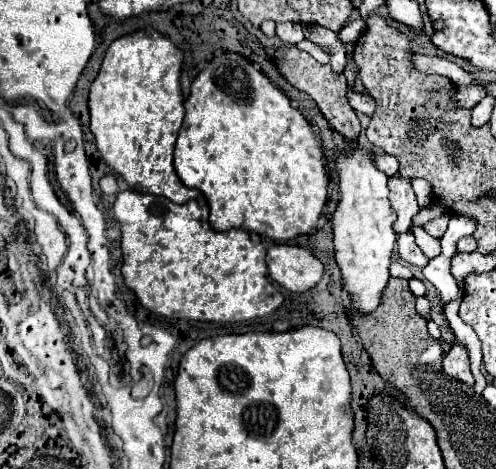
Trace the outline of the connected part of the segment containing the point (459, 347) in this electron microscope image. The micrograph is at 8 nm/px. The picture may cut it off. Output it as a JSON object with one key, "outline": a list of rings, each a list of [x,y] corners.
{"outline":[[[455,340],[455,344],[451,346],[451,350],[447,352],[447,356],[443,358],[443,372],[447,376],[453,376],[455,380],[461,380],[463,384],[473,386],[473,374],[469,370],[469,356],[467,356],[467,348]]]}

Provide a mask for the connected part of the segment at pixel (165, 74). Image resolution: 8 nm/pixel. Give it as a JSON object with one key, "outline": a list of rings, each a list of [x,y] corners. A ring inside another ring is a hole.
{"outline":[[[133,32],[117,38],[105,52],[101,62],[101,70],[91,84],[89,92],[89,112],[91,112],[91,132],[97,142],[97,150],[103,160],[125,178],[131,190],[141,194],[165,196],[177,204],[185,204],[201,196],[199,190],[185,188],[181,184],[175,168],[173,168],[173,146],[177,140],[177,132],[183,124],[183,98],[179,86],[183,52],[159,32]]]}

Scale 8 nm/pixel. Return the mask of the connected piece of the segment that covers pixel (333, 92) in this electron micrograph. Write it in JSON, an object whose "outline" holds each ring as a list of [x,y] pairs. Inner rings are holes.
{"outline":[[[283,46],[279,50],[275,50],[275,66],[281,72],[281,76],[285,76],[285,80],[289,84],[293,84],[297,90],[307,92],[319,106],[321,114],[329,120],[329,124],[347,140],[355,140],[359,136],[359,120],[355,110],[349,106],[347,102],[347,82],[345,76],[337,76],[331,66],[327,64],[319,64],[313,56],[309,56],[307,52],[301,52],[297,46]]]}

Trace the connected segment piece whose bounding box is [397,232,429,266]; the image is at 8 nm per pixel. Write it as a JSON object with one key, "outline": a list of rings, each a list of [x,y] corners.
{"outline":[[[405,232],[399,236],[397,240],[397,252],[403,260],[417,264],[417,266],[425,266],[429,262],[429,258],[421,252],[421,248],[415,244],[415,236],[411,232]]]}

